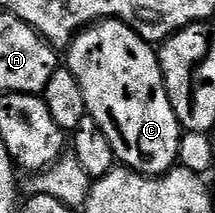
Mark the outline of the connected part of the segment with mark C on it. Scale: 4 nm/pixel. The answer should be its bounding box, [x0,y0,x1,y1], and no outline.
[65,20,184,176]

